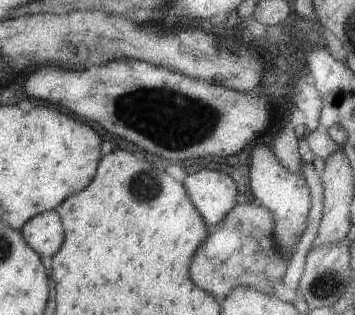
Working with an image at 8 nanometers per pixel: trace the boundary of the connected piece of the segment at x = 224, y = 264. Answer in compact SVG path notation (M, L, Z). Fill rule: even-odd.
M257 201L237 204L217 225L210 228L210 236L199 246L191 262L193 282L215 298L226 297L237 287L252 288L274 295L273 286L281 282L291 260L291 252L282 251L274 238L272 210Z

